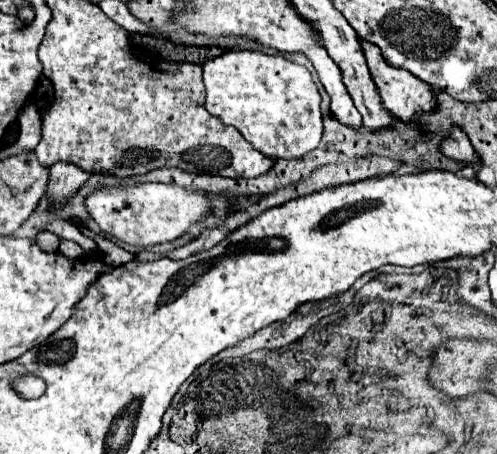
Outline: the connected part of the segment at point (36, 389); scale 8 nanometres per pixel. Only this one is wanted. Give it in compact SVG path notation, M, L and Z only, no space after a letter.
M31 374L21 376L19 380L15 380L13 382L13 388L23 398L39 398L45 392L43 380L39 376L31 376Z

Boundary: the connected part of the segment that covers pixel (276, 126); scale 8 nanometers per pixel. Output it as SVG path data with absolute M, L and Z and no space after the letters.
M237 50L211 58L203 64L207 90L207 112L223 124L233 126L253 144L255 150L271 159L299 159L321 142L319 90L305 66L287 60L283 54L257 50Z

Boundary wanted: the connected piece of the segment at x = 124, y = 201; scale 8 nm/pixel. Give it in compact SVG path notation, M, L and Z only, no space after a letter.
M117 184L97 188L93 194L87 196L85 206L91 218L107 236L143 248L171 242L183 236L191 224L195 224L209 212L209 200L205 192L185 190L167 184Z

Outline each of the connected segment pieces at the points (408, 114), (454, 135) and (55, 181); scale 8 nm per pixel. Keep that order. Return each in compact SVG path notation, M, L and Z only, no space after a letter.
M361 40L361 46L363 46L363 52L365 52L367 64L369 64L369 72L371 72L373 80L375 80L375 84L377 84L377 88L379 88L379 94L381 94L381 98L383 98L383 104L385 104L385 108L387 108L397 120L409 124L409 122L415 120L415 116L419 116L421 112L433 112L433 110L435 110L435 90L433 90L429 84L421 82L419 78L415 78L415 76L413 76L411 72L407 72L407 70L397 70L397 68L389 66L389 64L383 60L383 56L381 56L381 52L379 52L377 46L373 46L373 44L365 42L365 40Z
M453 128L453 132L449 132L449 136L439 146L439 150L447 158L461 160L461 162L465 162L469 166L477 166L479 164L475 148L471 148L471 142L467 140L467 134L461 128Z
M53 164L47 184L47 194L53 200L51 210L55 210L55 206L61 206L69 196L73 196L89 180L89 176L89 172L75 168L75 164Z

